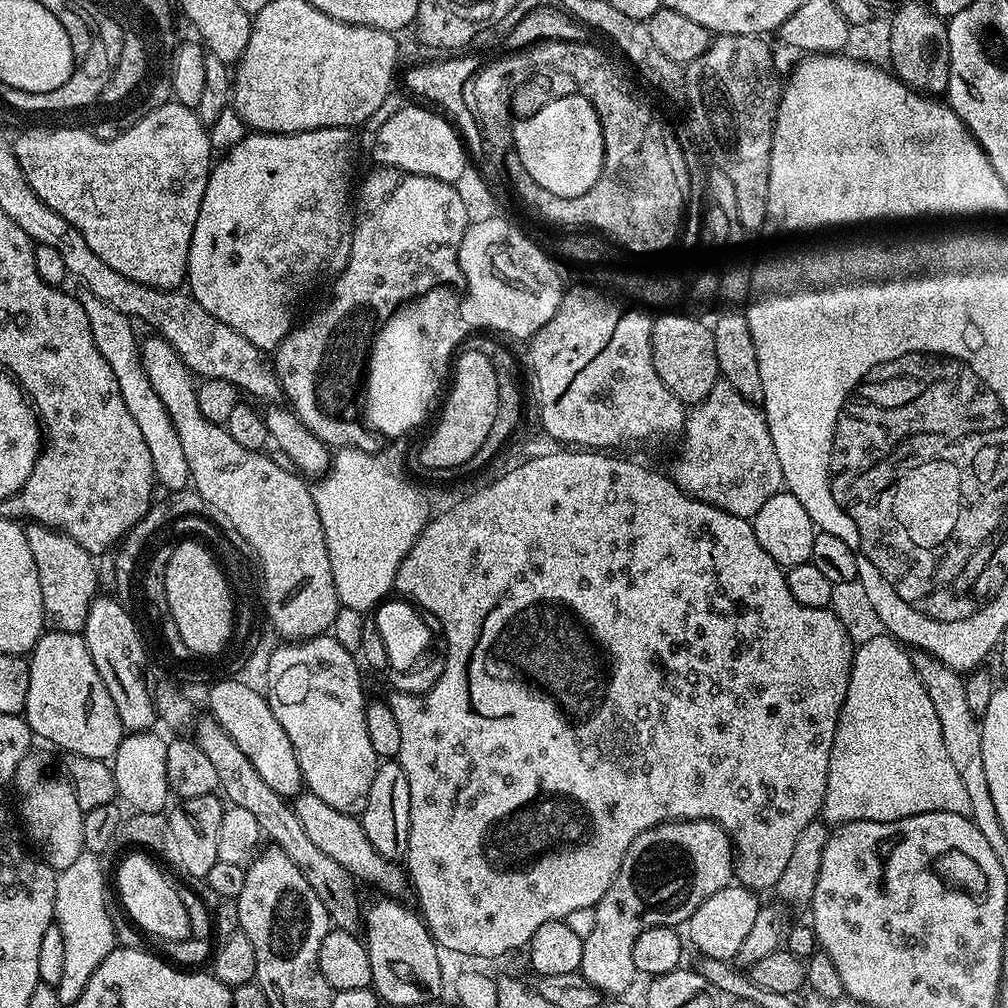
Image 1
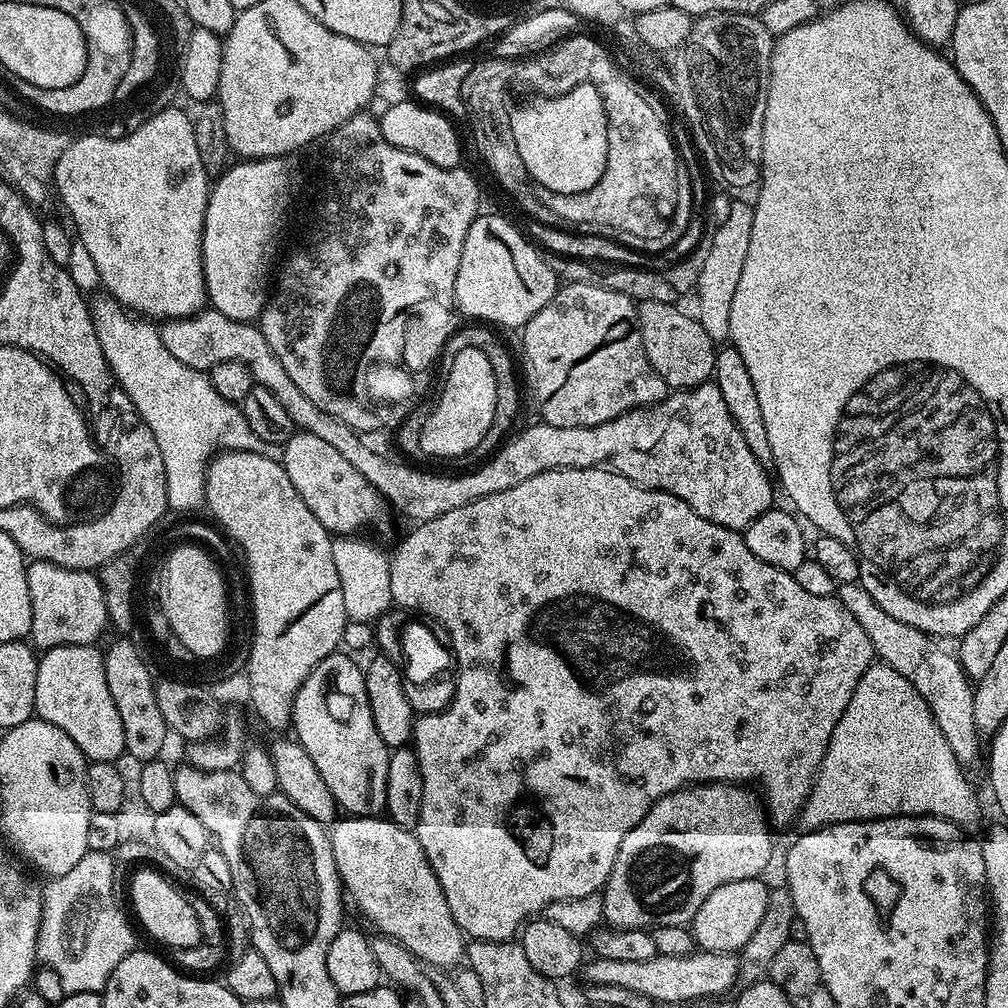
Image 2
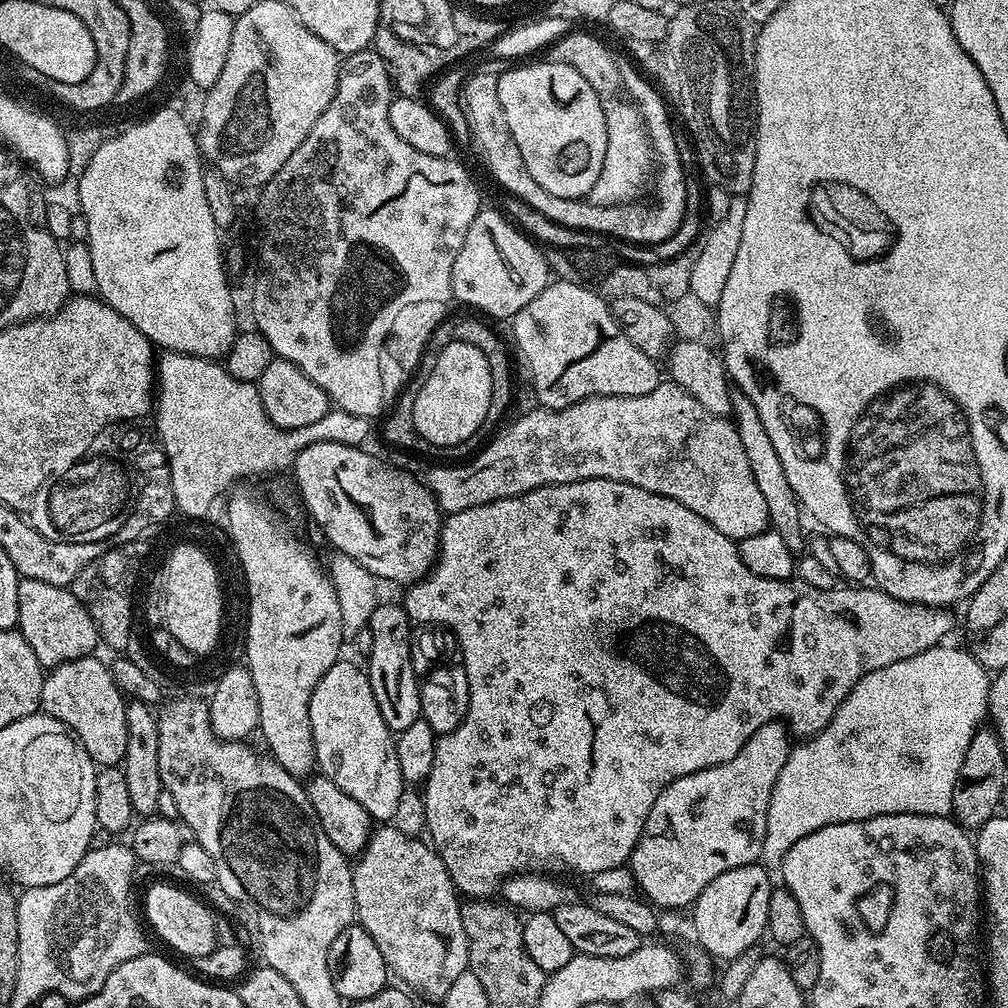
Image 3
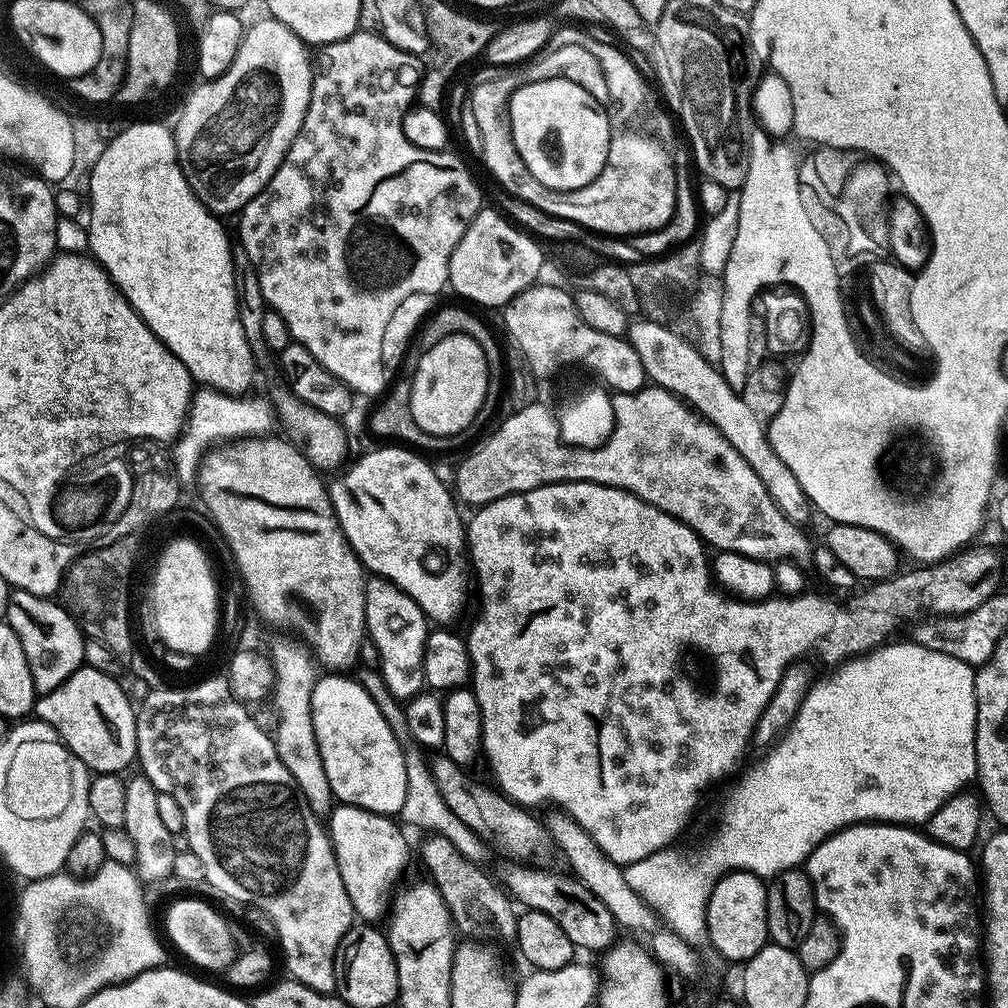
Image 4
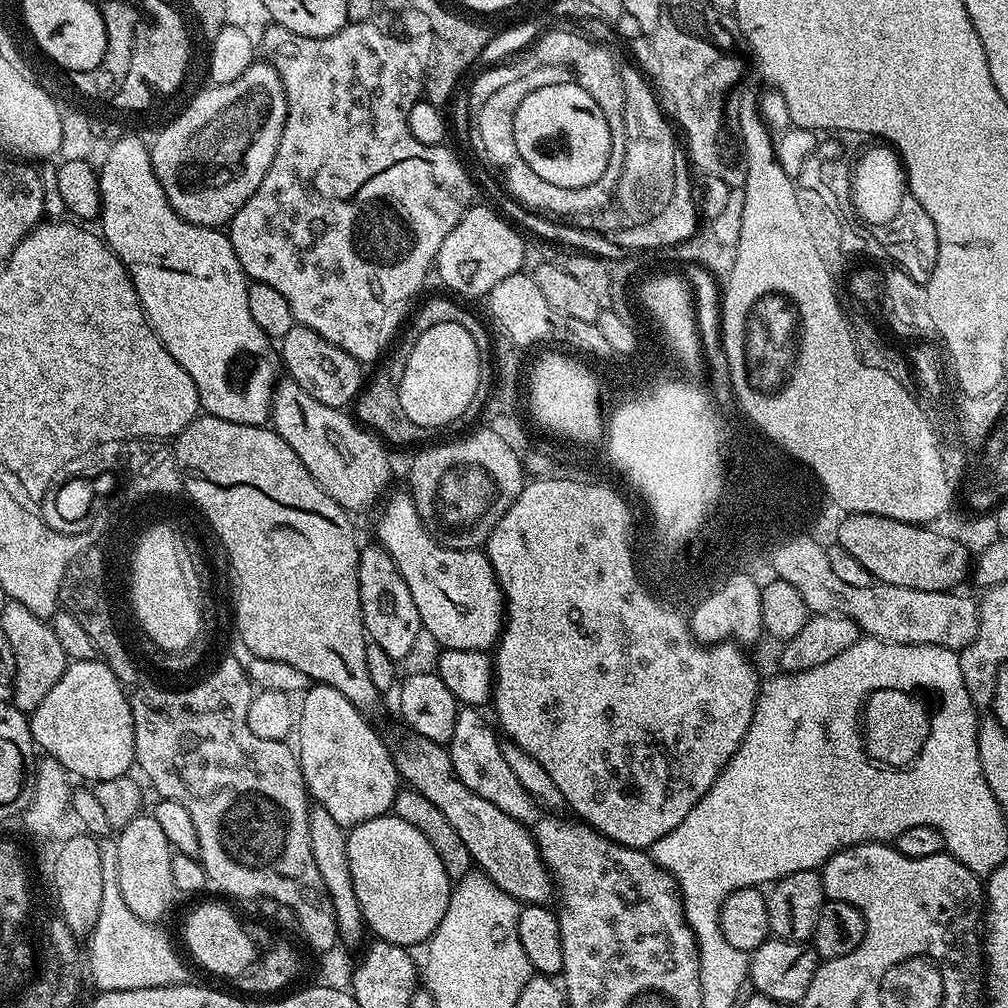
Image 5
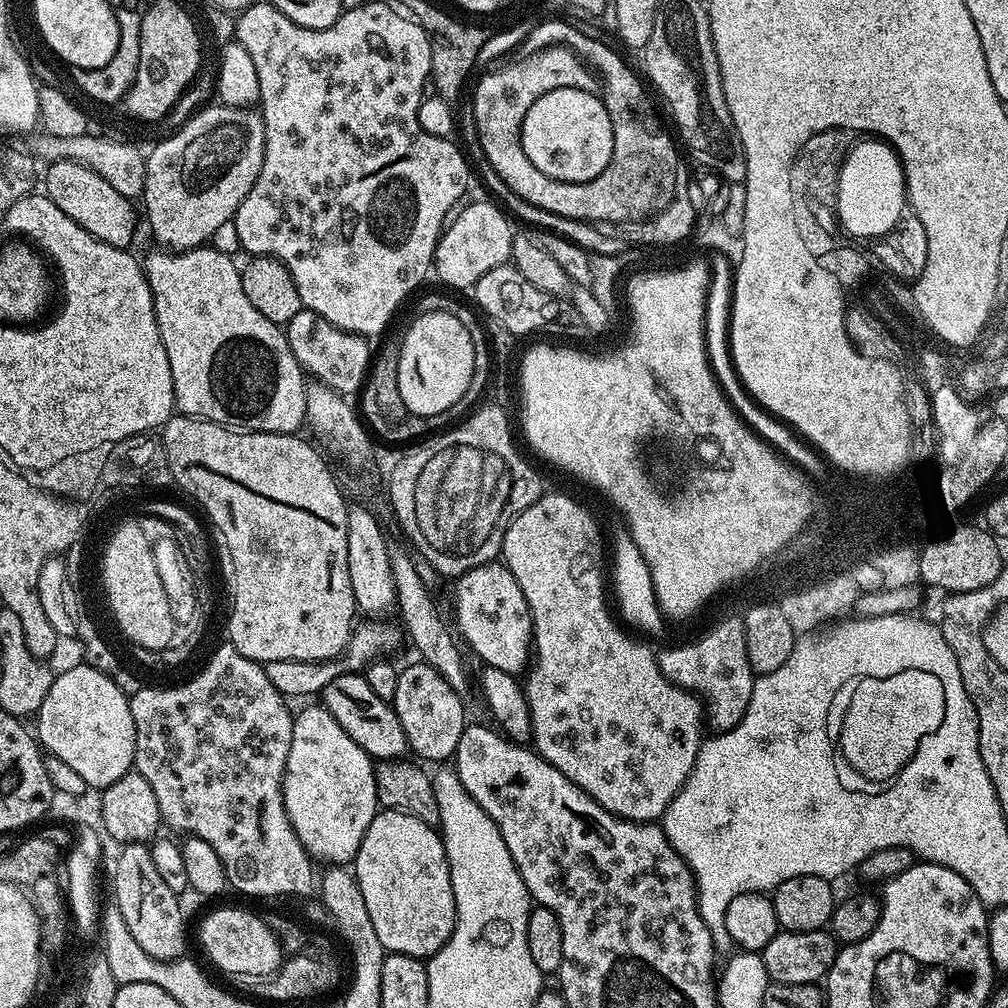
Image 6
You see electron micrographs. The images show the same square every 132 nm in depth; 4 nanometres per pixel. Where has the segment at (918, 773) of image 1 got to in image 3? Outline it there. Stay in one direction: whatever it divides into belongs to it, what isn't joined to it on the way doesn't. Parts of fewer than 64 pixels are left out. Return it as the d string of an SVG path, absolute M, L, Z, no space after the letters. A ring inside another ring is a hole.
M947 646L931 648L866 674L827 726L816 736L797 743L786 758L786 766L774 782L774 794L770 794L763 859L783 860L794 842L831 824L894 814L948 816L954 786L960 781L962 758L966 758L970 738L974 738L983 721L980 719L985 719L988 711L989 683L989 673L971 651Z

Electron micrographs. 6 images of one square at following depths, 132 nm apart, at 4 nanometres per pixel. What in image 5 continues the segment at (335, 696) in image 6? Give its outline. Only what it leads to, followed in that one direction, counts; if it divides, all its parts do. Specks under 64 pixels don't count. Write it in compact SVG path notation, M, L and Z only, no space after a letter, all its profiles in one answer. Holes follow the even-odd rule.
M409 731L407 735L397 748L391 749L392 761L396 763L401 781L430 798L430 802L434 802L434 806L446 814L446 822L454 826L458 838L462 838L462 846L466 846L472 855L473 865L489 876L499 888L506 890L506 894L510 894L521 905L547 905L548 899L554 896L554 881L548 867L540 859L540 848L528 827L510 818L510 814L502 814L494 802L478 798L474 790L464 785L454 770L452 755L445 745L430 742L430 738L422 738L417 732Z

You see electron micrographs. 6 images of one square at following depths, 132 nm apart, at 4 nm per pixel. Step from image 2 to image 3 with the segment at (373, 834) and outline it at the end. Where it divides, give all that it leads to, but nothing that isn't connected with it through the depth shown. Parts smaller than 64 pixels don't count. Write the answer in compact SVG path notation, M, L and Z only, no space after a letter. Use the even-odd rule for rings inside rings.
M392 824L381 825L369 835L368 843L359 853L353 865L352 881L357 921L374 939L389 971L417 995L442 1000L455 979L469 969L469 942L462 925L459 895L435 849L421 839L404 835Z

